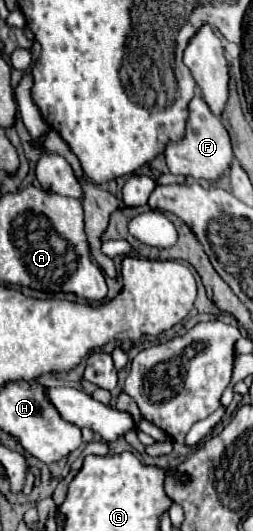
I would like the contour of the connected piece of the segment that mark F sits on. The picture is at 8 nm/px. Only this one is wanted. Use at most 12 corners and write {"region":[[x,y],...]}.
{"region":[[201,96],[185,138],[169,144],[171,174],[217,180],[233,162],[231,138]]}

